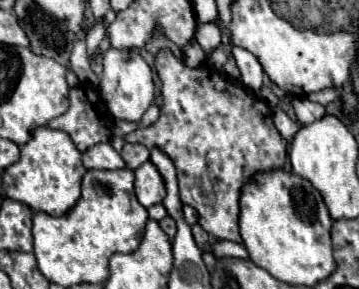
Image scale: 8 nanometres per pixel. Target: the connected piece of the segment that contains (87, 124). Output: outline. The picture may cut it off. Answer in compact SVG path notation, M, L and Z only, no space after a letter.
M77 86L69 94L69 110L49 122L49 128L63 130L75 146L85 152L89 146L109 142L113 134L113 116L105 108L93 86Z

